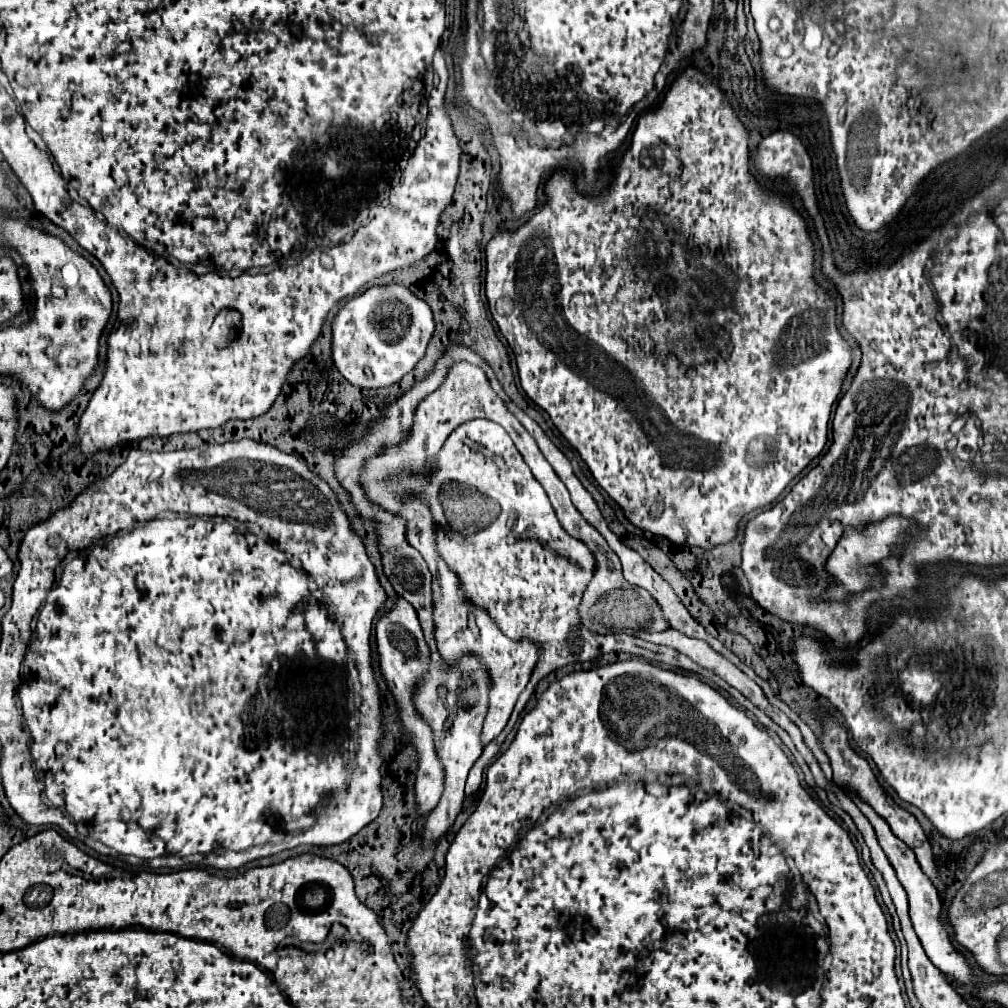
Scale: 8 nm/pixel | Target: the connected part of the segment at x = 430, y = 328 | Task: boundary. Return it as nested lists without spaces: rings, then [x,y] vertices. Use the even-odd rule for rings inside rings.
[[[401,285],[371,287],[363,295],[353,297],[337,313],[333,321],[333,361],[339,373],[353,385],[363,389],[379,389],[397,383],[403,375],[411,373],[413,367],[423,359],[429,339],[435,333],[435,321],[431,309]]]

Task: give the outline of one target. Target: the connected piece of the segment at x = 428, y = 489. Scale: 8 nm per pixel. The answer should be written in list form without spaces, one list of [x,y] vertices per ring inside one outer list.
[[[475,419],[457,427],[445,441],[441,453],[437,455],[435,473],[423,479],[421,491],[437,519],[439,553],[449,563],[449,567],[459,575],[467,599],[487,609],[489,615],[495,619],[495,623],[501,625],[501,631],[511,639],[531,637],[541,647],[541,659],[537,661],[537,667],[531,675],[527,689],[519,697],[519,705],[525,707],[535,685],[551,671],[557,671],[571,663],[591,661],[611,651],[623,651],[623,653],[641,657],[649,663],[661,663],[667,667],[685,669],[689,673],[695,673],[701,679],[709,679],[709,683],[727,691],[733,697],[735,689],[729,687],[721,677],[699,667],[689,657],[677,651],[635,651],[635,639],[631,635],[601,637],[599,633],[587,631],[579,623],[577,605],[585,585],[593,577],[593,567],[595,567],[593,555],[581,541],[565,533],[565,529],[555,517],[555,511],[549,503],[549,497],[545,495],[545,489],[535,481],[527,463],[521,459],[521,453],[515,449],[511,437],[501,425],[487,419]]]

